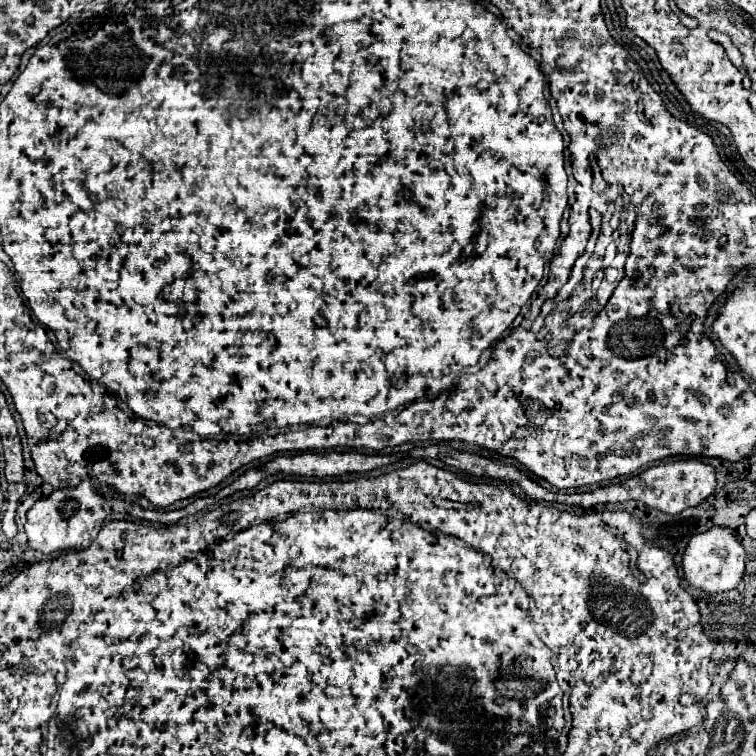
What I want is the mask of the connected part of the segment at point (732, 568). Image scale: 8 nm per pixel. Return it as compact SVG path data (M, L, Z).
M714 526L708 532L692 536L682 558L682 570L686 580L694 588L700 588L704 592L728 592L740 584L744 576L744 562L746 562L746 552L736 534L728 528Z

